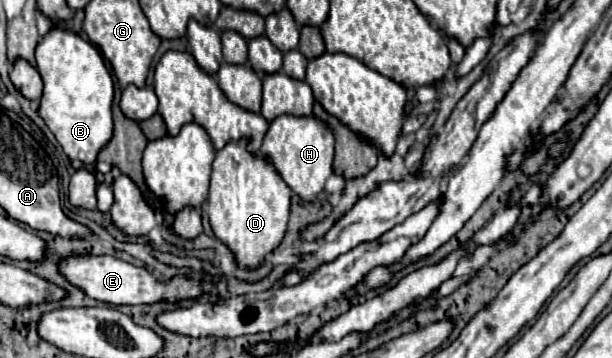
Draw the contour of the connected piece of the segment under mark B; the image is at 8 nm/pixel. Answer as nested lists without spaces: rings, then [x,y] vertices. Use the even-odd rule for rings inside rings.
[[[53,26],[45,36],[41,36],[35,50],[35,60],[43,78],[39,116],[45,120],[71,160],[85,154],[85,164],[93,164],[99,150],[111,140],[113,134],[111,104],[114,82],[103,62],[103,56],[77,32]]]

